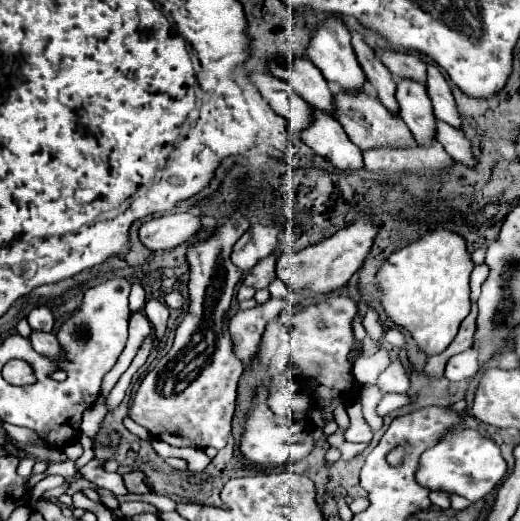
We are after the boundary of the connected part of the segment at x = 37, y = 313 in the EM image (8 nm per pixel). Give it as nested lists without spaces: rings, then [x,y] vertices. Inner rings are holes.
[[[45,304],[33,308],[31,314],[27,316],[27,322],[29,322],[31,330],[39,330],[39,332],[51,332],[53,330],[53,314]]]

